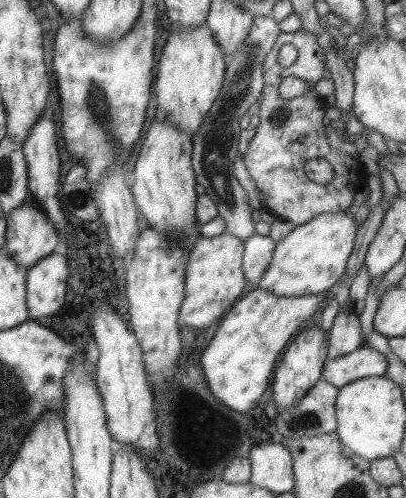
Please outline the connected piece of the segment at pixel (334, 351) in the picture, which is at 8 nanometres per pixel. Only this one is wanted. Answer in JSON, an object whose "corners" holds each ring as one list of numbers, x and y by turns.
{"corners":[[351,302,337,314,333,327,328,331,328,338,328,359,346,355,365,344,359,317,354,315]]}

